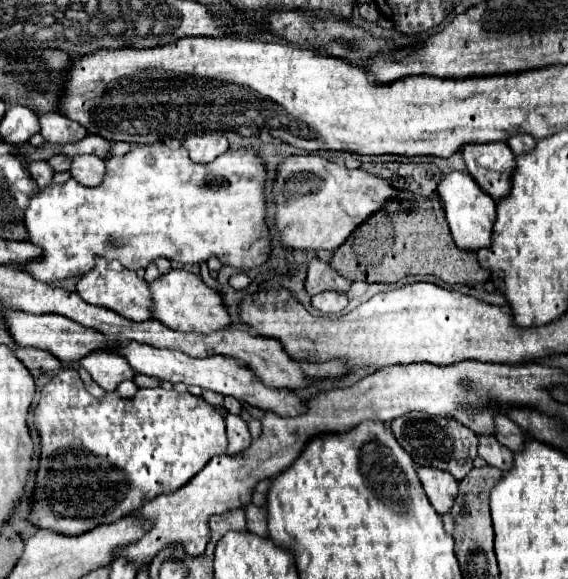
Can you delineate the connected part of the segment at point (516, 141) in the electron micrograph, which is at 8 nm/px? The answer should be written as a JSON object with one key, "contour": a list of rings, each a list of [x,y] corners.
{"contour":[[[517,132],[513,134],[509,140],[507,140],[507,146],[511,148],[513,154],[523,154],[523,150],[531,150],[531,146],[535,146],[535,138],[531,134],[523,134],[523,132]]]}

